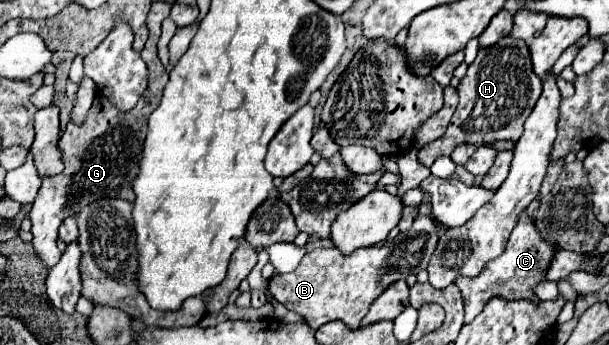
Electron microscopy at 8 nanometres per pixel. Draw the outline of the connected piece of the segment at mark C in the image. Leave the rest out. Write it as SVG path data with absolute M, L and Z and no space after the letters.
M526 211L520 215L520 221L516 225L516 229L512 231L510 239L508 239L508 245L506 245L506 251L492 259L484 271L476 277L476 279L468 279L468 277L460 277L456 281L456 285L460 287L462 291L462 299L464 299L464 323L470 323L482 309L484 305L492 299L492 297L504 297L504 299L534 299L536 295L532 293L532 287L540 281L546 281L546 271L548 271L548 265L554 257L554 251L556 247L546 243L536 227L534 227L534 221L528 219Z

